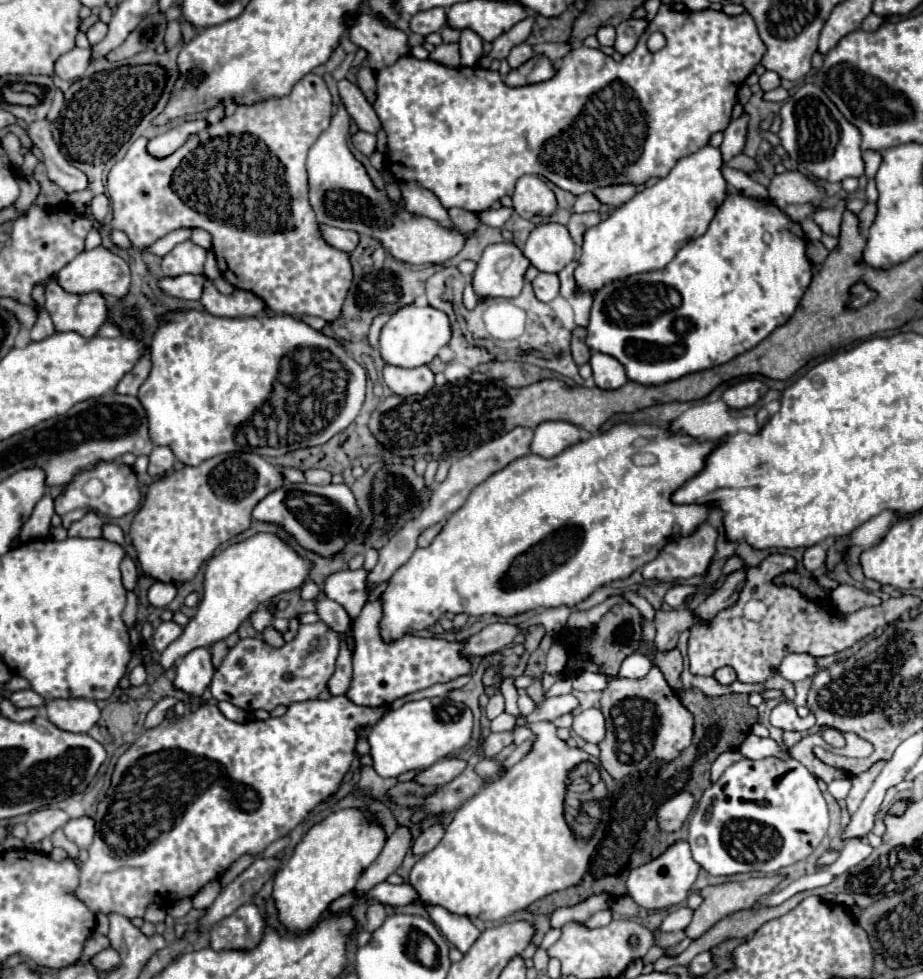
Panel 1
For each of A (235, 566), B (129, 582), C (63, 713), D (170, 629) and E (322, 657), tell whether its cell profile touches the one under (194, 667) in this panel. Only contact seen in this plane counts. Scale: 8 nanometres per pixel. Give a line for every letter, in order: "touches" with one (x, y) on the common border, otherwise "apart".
A: touches (187, 653)
B: apart
C: apart
D: apart
E: touches (211, 676)

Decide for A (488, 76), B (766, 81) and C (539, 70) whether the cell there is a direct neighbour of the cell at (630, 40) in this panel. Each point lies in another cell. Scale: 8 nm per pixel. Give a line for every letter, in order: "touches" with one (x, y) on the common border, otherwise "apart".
A: touches (637, 40)
B: apart
C: apart

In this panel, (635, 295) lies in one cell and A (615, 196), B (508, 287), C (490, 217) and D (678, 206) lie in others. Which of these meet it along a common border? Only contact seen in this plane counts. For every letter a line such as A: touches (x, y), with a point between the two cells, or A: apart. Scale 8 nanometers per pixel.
A: apart
B: apart
C: apart
D: touches (677, 250)

